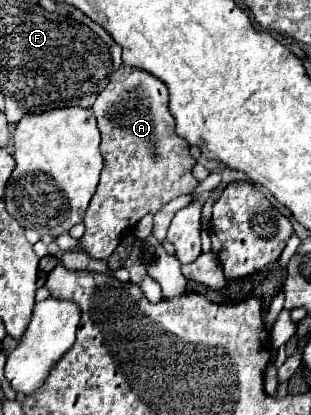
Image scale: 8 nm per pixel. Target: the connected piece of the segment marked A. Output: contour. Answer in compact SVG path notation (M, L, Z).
M120 66L112 72L108 86L98 94L92 112L98 120L102 134L100 150L104 154L104 170L100 184L84 216L86 232L80 238L80 248L88 248L90 258L108 260L120 242L120 234L134 228L146 214L156 214L164 204L182 194L192 194L198 188L198 180L192 176L196 160L190 156L190 146L174 130L174 118L168 110L168 88L162 80L142 68Z

